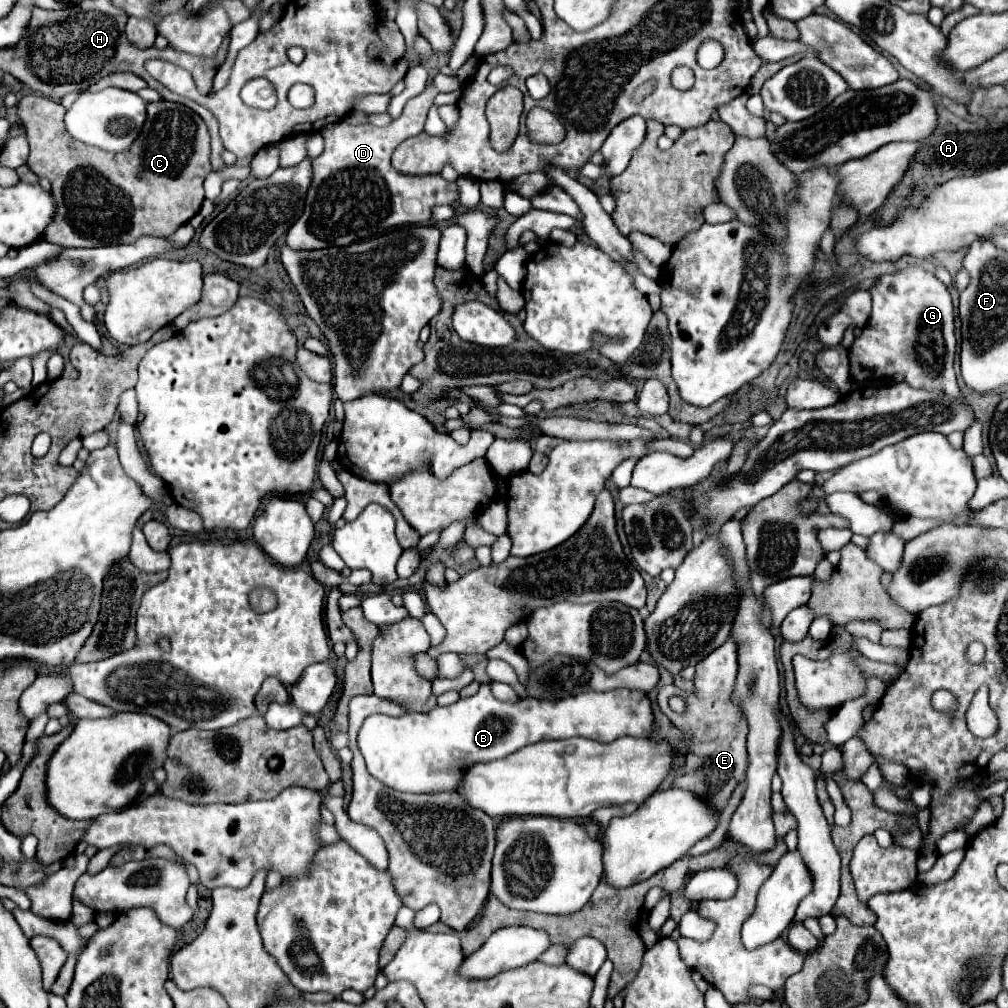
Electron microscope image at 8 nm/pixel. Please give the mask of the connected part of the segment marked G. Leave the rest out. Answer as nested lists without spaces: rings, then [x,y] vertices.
[[[919,266],[881,276],[871,288],[873,312],[863,328],[863,334],[855,338],[849,360],[851,378],[865,380],[869,376],[893,376],[901,372],[905,382],[913,388],[941,390],[949,396],[959,396],[959,386],[953,370],[955,356],[955,328],[953,328],[953,304],[949,290],[931,272]]]

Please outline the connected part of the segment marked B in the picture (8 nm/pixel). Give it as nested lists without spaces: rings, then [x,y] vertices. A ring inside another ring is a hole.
[[[481,684],[475,696],[445,708],[437,706],[429,712],[403,714],[399,718],[385,714],[369,716],[357,740],[369,774],[385,786],[401,792],[441,792],[455,790],[461,778],[459,772],[471,762],[497,760],[539,740],[565,740],[573,736],[599,742],[613,742],[621,736],[651,738],[653,722],[651,700],[647,694],[639,694],[639,690],[587,692],[559,702],[525,698],[511,704],[493,698],[489,686]]]

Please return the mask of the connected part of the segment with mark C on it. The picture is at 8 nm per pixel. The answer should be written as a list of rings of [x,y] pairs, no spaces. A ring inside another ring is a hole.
[[[27,94],[17,106],[21,124],[27,130],[31,154],[27,166],[37,176],[51,180],[51,194],[57,202],[53,222],[45,230],[45,240],[63,248],[97,248],[111,244],[133,244],[141,236],[169,236],[189,218],[193,218],[205,198],[203,180],[211,172],[209,164],[209,134],[205,122],[183,104],[159,100],[147,104],[147,122],[131,150],[111,154],[95,146],[77,142],[67,134],[63,124],[65,108],[41,94]]]

